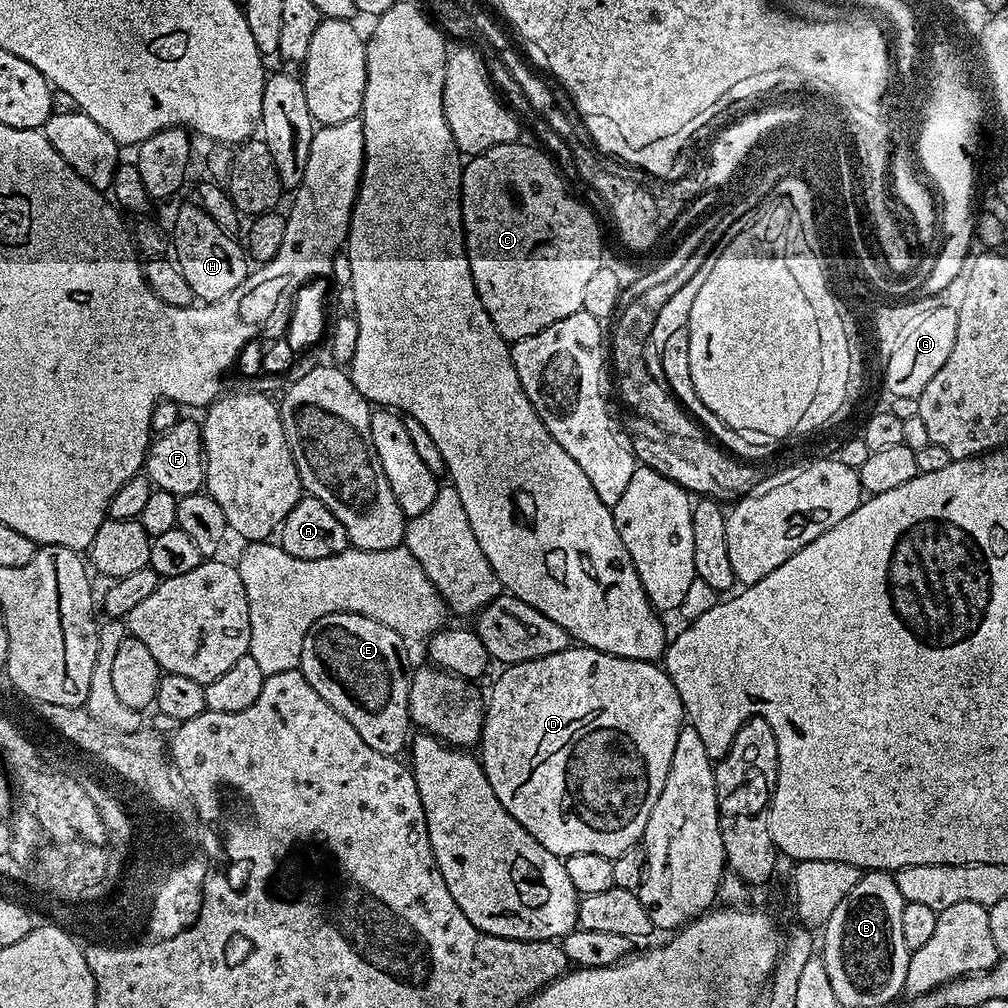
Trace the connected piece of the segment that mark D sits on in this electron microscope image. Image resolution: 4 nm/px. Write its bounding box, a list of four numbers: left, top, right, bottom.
[478,646,686,858]

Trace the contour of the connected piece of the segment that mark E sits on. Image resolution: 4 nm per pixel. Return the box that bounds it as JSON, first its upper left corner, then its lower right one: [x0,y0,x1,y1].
[299,612,410,757]

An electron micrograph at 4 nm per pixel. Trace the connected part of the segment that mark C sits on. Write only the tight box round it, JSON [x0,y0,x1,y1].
[460,142,602,342]

